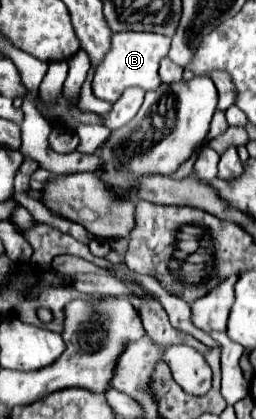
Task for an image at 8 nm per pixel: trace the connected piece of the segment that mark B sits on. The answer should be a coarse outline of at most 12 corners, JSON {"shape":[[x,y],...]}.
{"shape":[[114,33],[94,73],[94,95],[116,101],[128,87],[160,85],[170,37]]}

